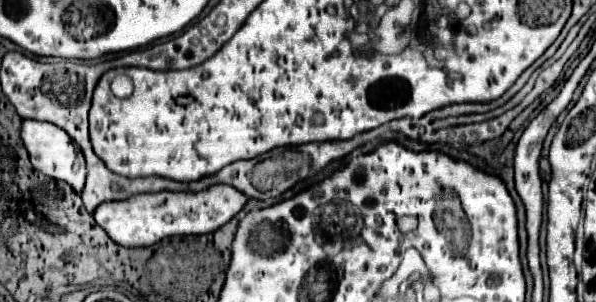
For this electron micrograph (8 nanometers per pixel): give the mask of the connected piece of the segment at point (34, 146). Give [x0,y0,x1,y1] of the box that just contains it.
[21,119,85,193]

